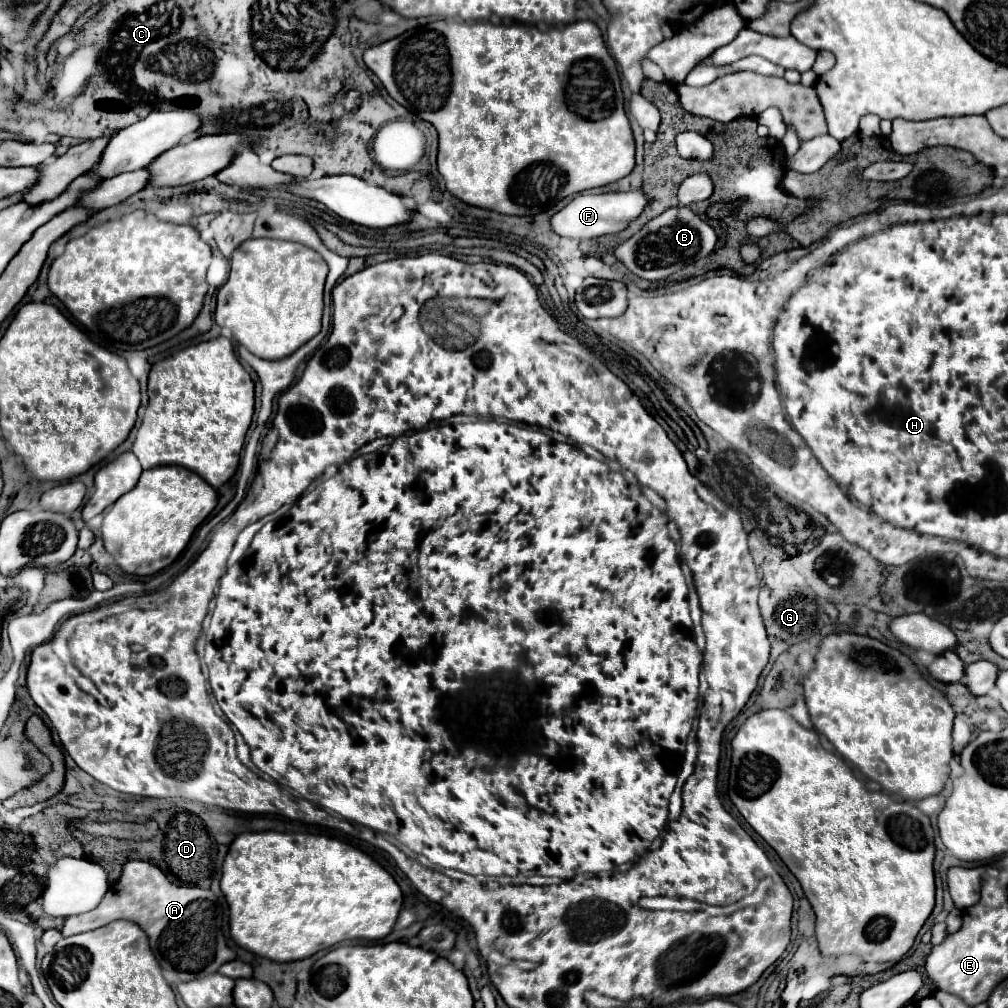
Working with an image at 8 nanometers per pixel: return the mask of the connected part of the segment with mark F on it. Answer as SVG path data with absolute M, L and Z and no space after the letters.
M627 191L627 193L601 193L601 195L591 195L591 193L581 193L577 195L571 203L567 203L561 211L557 211L551 217L551 229L559 237L569 237L569 239L595 239L601 235L615 235L621 233L633 219L637 219L645 207L647 199L643 191Z

